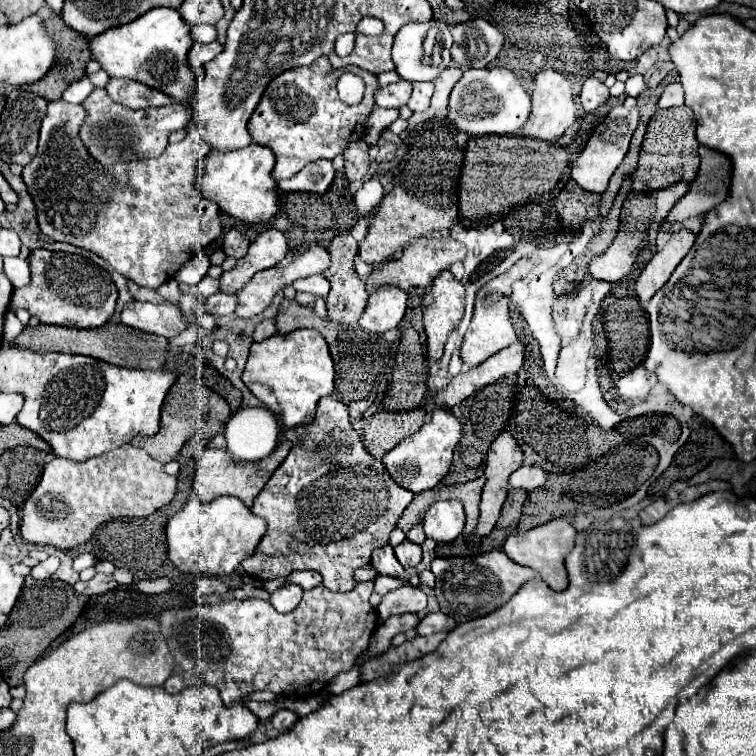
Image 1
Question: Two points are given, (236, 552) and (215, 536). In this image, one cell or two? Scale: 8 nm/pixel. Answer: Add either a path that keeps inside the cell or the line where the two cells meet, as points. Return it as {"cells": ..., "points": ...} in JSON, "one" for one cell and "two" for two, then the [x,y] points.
{"cells":"one","points":[[225,550]]}

